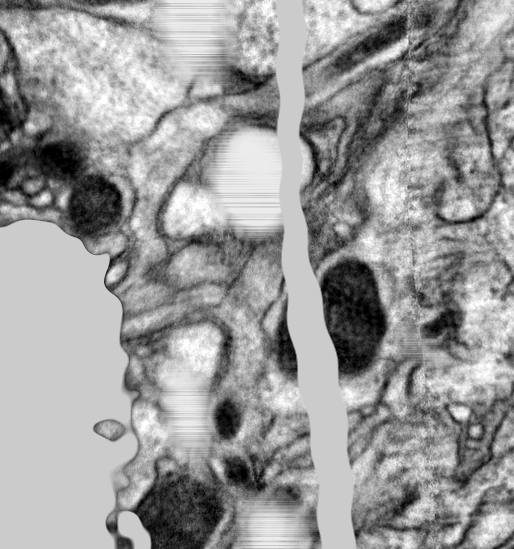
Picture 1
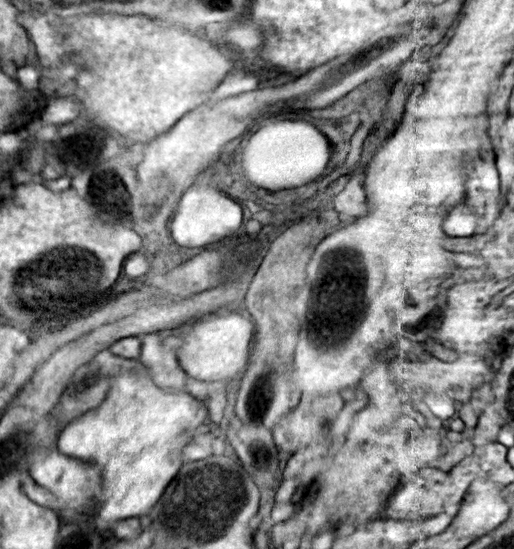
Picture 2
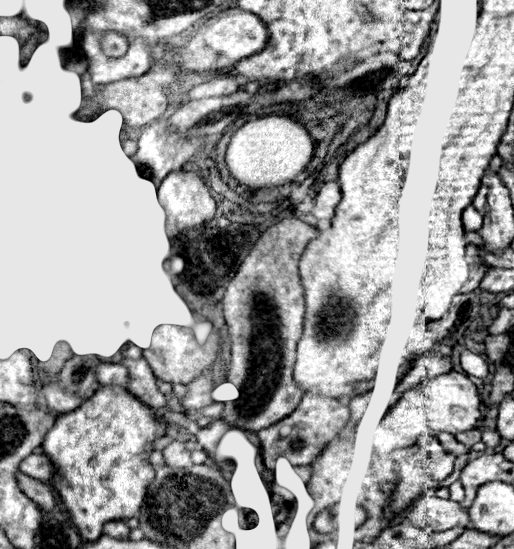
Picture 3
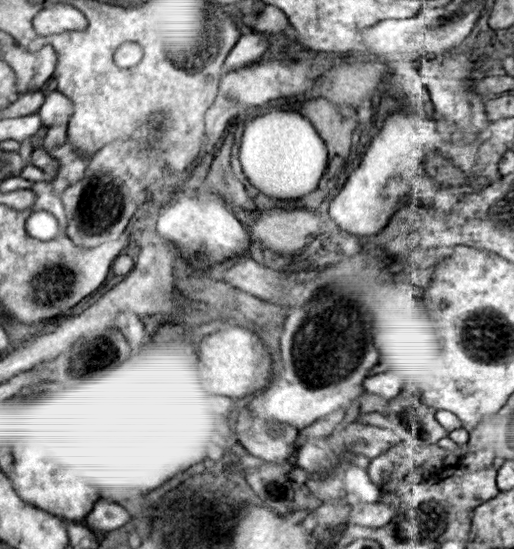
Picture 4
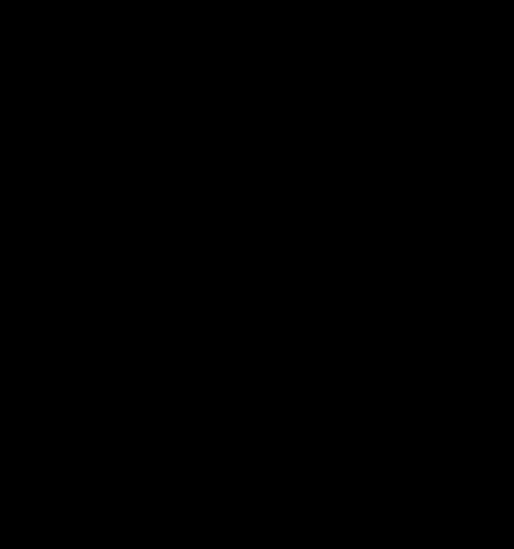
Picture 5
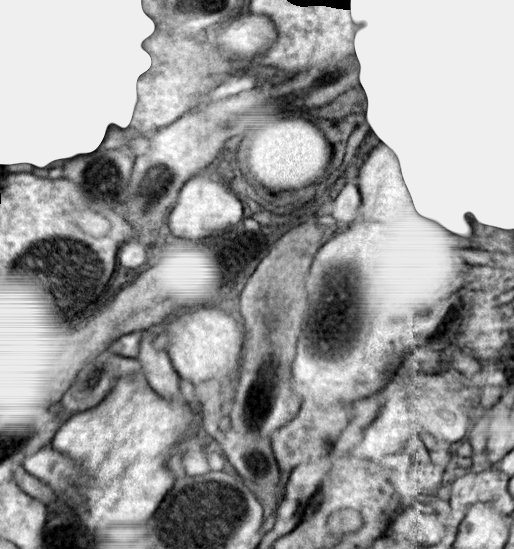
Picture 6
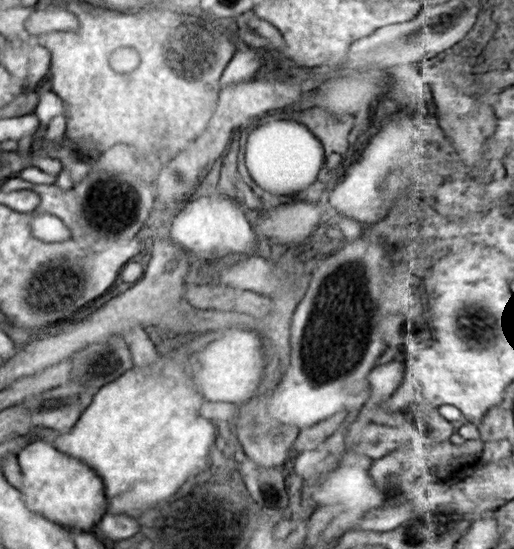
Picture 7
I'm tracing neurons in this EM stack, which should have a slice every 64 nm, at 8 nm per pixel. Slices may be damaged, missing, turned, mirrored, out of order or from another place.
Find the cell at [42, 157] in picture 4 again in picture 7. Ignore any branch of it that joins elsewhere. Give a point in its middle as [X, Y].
[49, 165]

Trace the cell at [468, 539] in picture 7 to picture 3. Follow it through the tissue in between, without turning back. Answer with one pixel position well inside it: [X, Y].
[498, 508]

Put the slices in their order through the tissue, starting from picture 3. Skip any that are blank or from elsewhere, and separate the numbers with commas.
3, 6, 2, 1, 7, 4

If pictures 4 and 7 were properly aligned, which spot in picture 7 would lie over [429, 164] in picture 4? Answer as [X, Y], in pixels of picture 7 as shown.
[432, 159]

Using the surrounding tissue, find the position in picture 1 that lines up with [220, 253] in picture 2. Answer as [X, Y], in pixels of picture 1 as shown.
[206, 246]

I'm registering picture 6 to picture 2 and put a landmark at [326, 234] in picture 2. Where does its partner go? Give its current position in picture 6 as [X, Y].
[324, 241]

